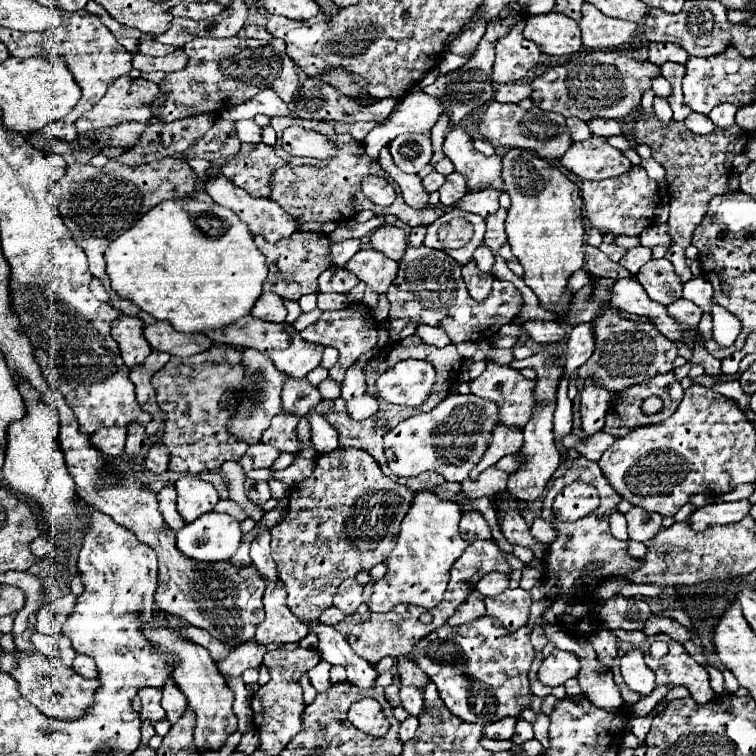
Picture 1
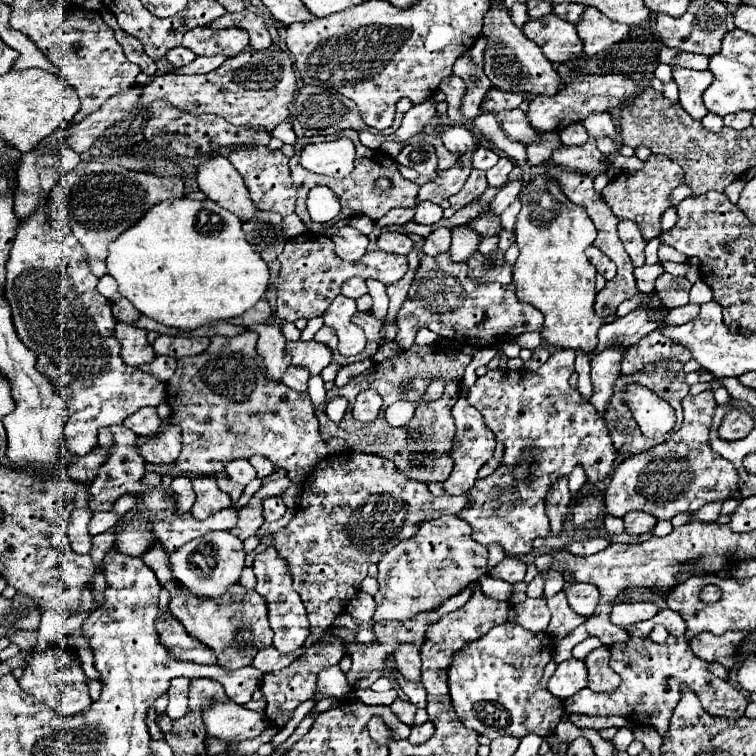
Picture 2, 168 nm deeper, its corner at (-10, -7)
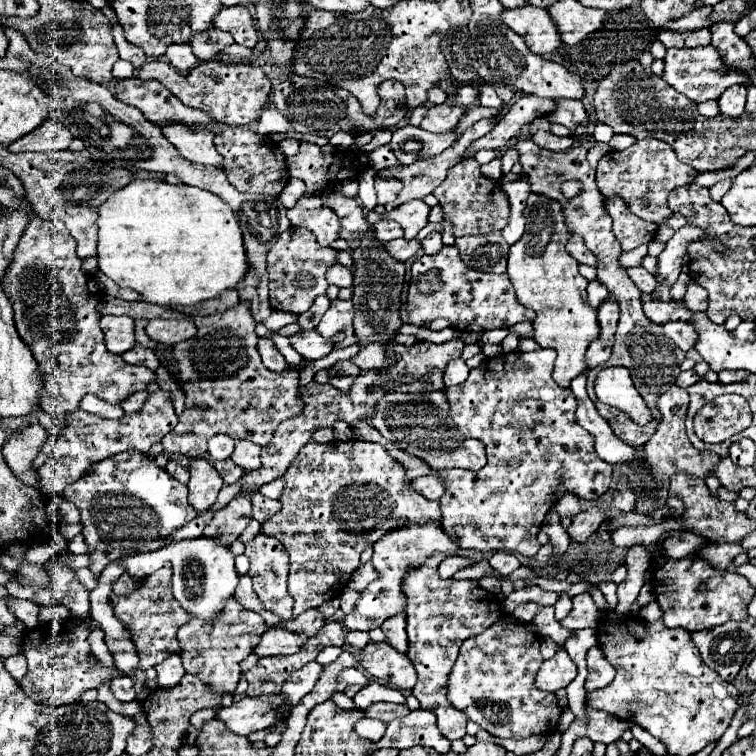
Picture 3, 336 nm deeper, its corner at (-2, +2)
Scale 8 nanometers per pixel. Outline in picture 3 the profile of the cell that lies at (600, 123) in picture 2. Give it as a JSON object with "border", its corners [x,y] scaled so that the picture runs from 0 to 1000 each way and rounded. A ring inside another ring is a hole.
{"border":[[[738,131],[738,147],[733,147],[733,152],[725,152],[725,160],[730,163],[741,163],[749,165],[754,171],[754,176],[759,179],[765,168],[775,168],[780,165],[780,155],[772,144],[770,134],[759,134],[759,131]]]}

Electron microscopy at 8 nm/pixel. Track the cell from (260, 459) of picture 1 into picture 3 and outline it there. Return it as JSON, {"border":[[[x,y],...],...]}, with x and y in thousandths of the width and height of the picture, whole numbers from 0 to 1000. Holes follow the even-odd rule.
{"border":[[[312,583],[310,599],[307,599],[307,610],[312,615],[317,615],[323,623],[336,623],[344,618],[344,597],[347,591],[331,583]]]}

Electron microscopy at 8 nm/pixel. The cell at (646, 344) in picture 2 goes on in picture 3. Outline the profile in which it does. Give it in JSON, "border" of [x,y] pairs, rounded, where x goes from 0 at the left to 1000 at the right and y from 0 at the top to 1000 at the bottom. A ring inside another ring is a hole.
{"border":[[[886,425],[878,430],[878,443],[884,448],[889,448],[905,467],[918,456],[918,448],[923,443],[918,443],[918,433],[913,433],[905,425]]]}

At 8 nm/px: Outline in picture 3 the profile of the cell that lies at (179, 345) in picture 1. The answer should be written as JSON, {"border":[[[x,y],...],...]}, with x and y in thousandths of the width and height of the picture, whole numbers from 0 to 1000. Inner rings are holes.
{"border":[[[204,422],[204,425],[196,425],[193,440],[206,454],[233,456],[233,454],[241,454],[241,451],[257,446],[259,430],[254,425],[217,425],[217,422]]]}

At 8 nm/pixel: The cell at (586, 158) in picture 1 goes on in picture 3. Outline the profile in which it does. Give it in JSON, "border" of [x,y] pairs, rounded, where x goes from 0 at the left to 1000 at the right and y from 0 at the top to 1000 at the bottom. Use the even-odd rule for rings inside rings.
{"border":[[[712,173],[709,179],[704,179],[704,187],[709,192],[714,192],[717,197],[728,197],[728,200],[749,200],[754,194],[762,192],[762,184],[759,181],[738,181],[733,176],[725,176],[725,173]]]}

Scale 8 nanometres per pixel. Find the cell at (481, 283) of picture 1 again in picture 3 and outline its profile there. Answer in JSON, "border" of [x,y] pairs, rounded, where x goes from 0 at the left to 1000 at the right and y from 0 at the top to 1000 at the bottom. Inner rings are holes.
{"border":[[[608,313],[603,316],[603,327],[608,332],[611,345],[627,356],[640,361],[667,361],[669,358],[669,343],[672,343],[672,321],[648,321],[627,313]]]}

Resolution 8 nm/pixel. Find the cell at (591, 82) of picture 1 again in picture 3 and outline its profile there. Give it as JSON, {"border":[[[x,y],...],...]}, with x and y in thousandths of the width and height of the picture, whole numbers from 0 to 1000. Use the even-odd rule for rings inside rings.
{"border":[[[688,126],[675,144],[659,157],[656,168],[632,184],[622,200],[616,200],[616,208],[624,208],[632,197],[667,197],[677,181],[683,181],[704,157],[722,155],[735,144],[735,136],[728,131],[712,131],[706,126]]]}

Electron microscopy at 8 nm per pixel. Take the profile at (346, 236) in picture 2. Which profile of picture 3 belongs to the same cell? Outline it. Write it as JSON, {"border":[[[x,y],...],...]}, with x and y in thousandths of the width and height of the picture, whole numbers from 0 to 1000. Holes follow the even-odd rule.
{"border":[[[426,261],[394,263],[394,269],[381,279],[381,290],[389,300],[410,303],[429,327],[450,316],[450,292]]]}

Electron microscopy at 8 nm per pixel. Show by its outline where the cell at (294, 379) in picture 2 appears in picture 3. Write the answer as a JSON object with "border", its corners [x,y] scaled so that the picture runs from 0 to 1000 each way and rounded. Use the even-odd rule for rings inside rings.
{"border":[[[344,448],[344,451],[341,451],[341,464],[344,464],[347,480],[349,480],[354,488],[370,493],[370,491],[376,491],[376,488],[381,485],[376,470],[368,464],[368,459],[365,459],[357,448]]]}

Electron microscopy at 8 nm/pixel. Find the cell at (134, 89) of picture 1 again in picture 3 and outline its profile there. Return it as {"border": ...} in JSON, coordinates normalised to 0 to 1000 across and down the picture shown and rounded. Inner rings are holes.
{"border":[[[61,157],[56,168],[45,171],[40,179],[32,179],[29,184],[21,184],[19,189],[11,192],[13,200],[79,200],[90,197],[95,189],[93,171],[79,163],[77,157]]]}

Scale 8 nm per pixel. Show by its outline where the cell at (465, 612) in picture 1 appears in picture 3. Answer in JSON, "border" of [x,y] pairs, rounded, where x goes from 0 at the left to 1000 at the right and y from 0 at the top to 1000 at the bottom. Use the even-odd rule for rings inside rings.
{"border":[[[585,731],[573,734],[558,750],[542,755],[542,761],[537,763],[537,835],[542,853],[540,869],[553,890],[553,903],[545,919],[556,927],[558,938],[566,938],[577,946],[582,970],[595,980],[606,980],[616,972],[619,951],[590,925],[590,896],[601,882],[611,848],[656,824],[661,819],[661,803],[653,800],[656,795],[651,795],[646,782],[638,779],[630,766],[585,766],[579,761],[579,749],[589,738]]]}

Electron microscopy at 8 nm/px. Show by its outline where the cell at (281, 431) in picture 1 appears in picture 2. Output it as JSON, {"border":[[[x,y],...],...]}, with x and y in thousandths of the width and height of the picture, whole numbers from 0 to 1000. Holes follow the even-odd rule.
{"border":[[[333,437],[307,447],[280,444],[272,466],[235,476],[235,487],[220,511],[220,529],[228,540],[225,561],[235,561],[241,566],[241,598],[233,608],[233,619],[238,624],[280,630],[307,606],[331,606],[333,601],[347,601],[357,611],[368,614],[368,619],[378,622],[389,640],[399,640],[421,608],[434,603],[431,587],[421,571],[421,553],[415,548],[410,521],[405,519],[405,524],[399,524],[399,519],[389,519],[373,505],[357,503],[357,497],[352,497],[347,471],[339,466],[339,450],[341,442]]]}

